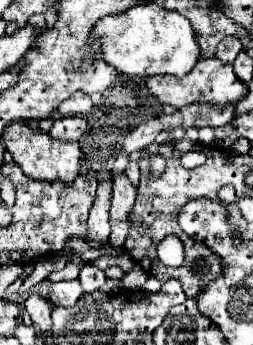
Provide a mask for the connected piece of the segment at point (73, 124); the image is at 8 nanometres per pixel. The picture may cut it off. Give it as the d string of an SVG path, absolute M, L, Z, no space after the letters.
M56 118L50 130L50 136L62 142L80 140L86 128L88 128L88 122L84 118Z

